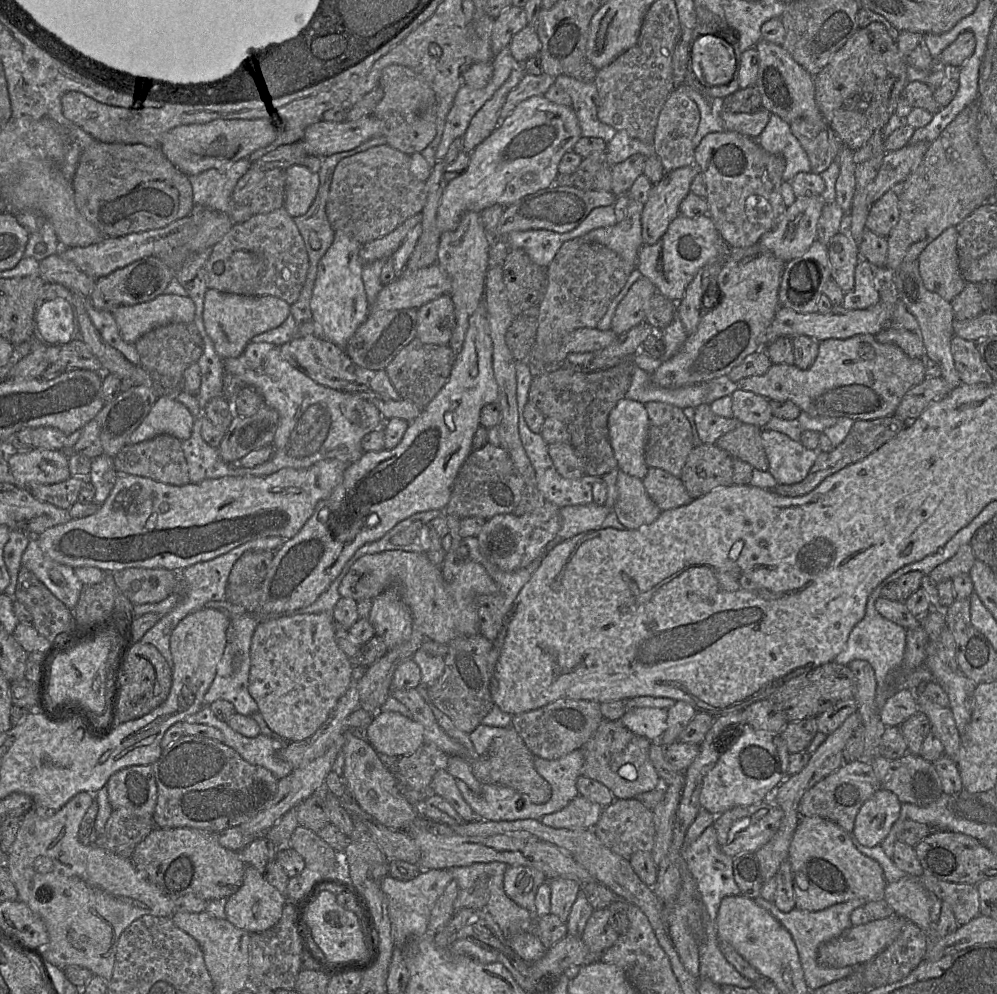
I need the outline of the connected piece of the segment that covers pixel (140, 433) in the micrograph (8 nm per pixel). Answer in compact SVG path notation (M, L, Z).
M161 394L146 418L130 435L128 444L136 444L161 434L171 435L180 441L192 434L194 417L173 395Z

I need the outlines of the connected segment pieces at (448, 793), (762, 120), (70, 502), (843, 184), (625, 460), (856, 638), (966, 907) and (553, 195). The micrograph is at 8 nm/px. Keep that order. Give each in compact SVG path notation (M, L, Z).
M438 770L431 782L432 792L441 796L456 810L465 823L476 821L477 815L459 791L456 778L446 770Z
M761 109L755 113L733 113L720 110L720 118L726 131L736 132L757 140L769 122L771 113Z
M88 475L71 476L67 480L55 484L36 484L28 490L38 500L59 508L69 509L77 502L78 494L87 482L90 482Z
M844 147L838 153L840 173L836 181L836 203L848 215L852 208L855 193L855 163L854 151Z
M621 399L609 414L608 429L617 468L642 480L649 468L645 462L645 444L649 429L645 404Z
M880 582L868 597L863 619L852 629L844 649L835 657L833 662L848 666L854 660L865 660L874 670L877 686L894 684L897 689L908 688L915 690L922 687L926 682L933 681L933 675L923 663L913 671L902 671L902 674L906 676L905 678L894 677L902 666L907 629L884 618L876 610L875 603L881 597L882 590Z
M923 873L921 880L938 899L951 906L960 925L968 923L981 914L977 885L944 881L926 873Z
M553 184L535 193L526 195L508 205L496 228L496 239L504 238L512 231L546 229L555 232L568 232L577 227L596 207L614 205L617 196L612 191L582 190L574 185Z

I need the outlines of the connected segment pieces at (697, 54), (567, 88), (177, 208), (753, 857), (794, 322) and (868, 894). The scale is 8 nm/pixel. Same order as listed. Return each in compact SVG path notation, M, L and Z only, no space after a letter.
M705 35L692 39L689 66L704 86L727 84L736 69L734 48L721 36Z
M559 75L554 84L569 94L582 136L599 137L606 143L610 142L617 130L597 117L598 91L595 82L583 82L570 76Z
M93 142L80 156L72 178L77 209L105 237L118 237L163 228L189 215L194 208L189 177L176 168L159 147L144 144Z
M744 852L733 857L733 875L742 895L756 902L764 885L756 852Z
M882 301L866 309L852 310L844 308L842 304L835 305L826 313L820 313L818 311L800 313L780 306L765 333L765 341L762 348L780 336L795 337L805 335L820 342L829 338L845 339L861 333L876 335L888 325L889 320L890 313Z
M819 816L800 817L789 846L787 859L791 863L793 875L795 908L816 912L852 899L863 899L865 902L884 899L888 883L880 864L862 854L854 846L849 833L831 820Z

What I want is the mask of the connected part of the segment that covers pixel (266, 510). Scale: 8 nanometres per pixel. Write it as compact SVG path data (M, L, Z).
M326 459L308 468L283 468L268 476L222 477L182 486L131 474L118 474L108 498L96 513L71 519L30 537L36 537L46 556L72 568L91 566L106 573L125 568L183 571L191 565L216 558L255 539L292 538L313 515L318 502L328 498L342 481L349 464L351 463L338 459Z

